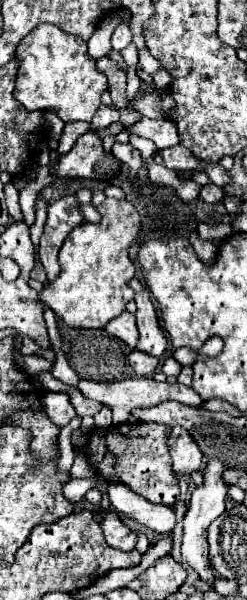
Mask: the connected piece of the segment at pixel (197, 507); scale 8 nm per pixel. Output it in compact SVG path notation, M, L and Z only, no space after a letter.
M210 458L204 468L204 484L198 486L188 502L188 512L184 518L184 540L182 540L182 558L200 574L204 582L214 582L214 572L210 568L208 560L208 542L206 542L206 530L208 526L226 510L224 508L224 498L228 494L228 486L222 478L226 466L218 458Z

